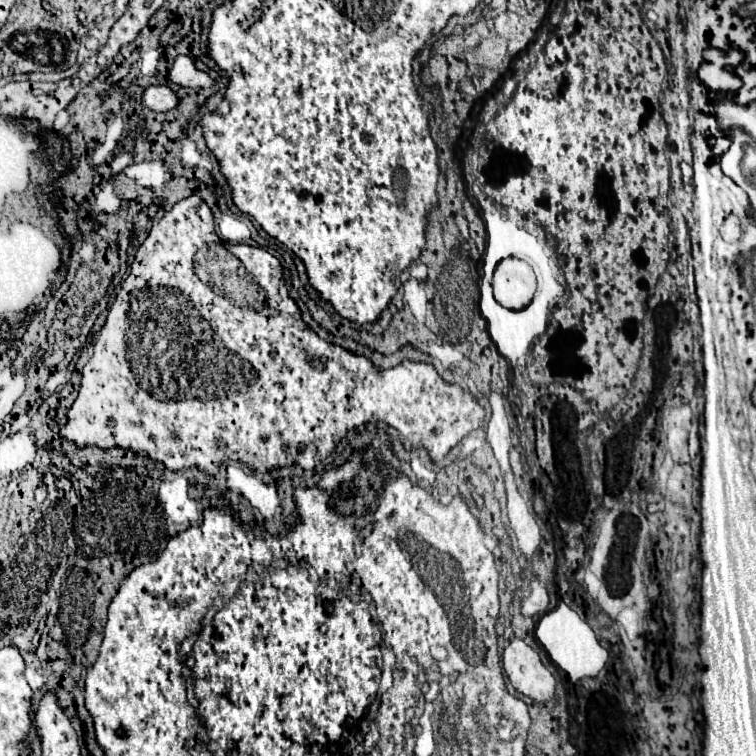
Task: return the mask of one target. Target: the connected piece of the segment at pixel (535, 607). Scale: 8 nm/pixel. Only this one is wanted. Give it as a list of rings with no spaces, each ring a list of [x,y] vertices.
[[[535,579],[529,583],[529,587],[531,587],[531,591],[529,591],[529,597],[523,601],[521,613],[523,613],[523,615],[531,615],[531,613],[547,611],[549,597],[547,597],[545,587],[543,587],[539,581],[535,581]]]

